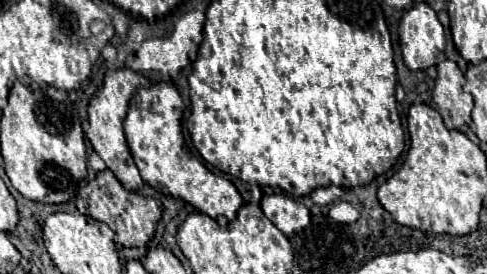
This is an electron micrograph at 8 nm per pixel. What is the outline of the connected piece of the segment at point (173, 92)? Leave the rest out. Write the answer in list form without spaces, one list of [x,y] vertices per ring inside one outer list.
[[[153,84],[149,88],[139,88],[131,102],[125,118],[125,136],[129,142],[129,150],[133,160],[141,172],[141,178],[159,190],[161,194],[181,198],[195,206],[199,212],[213,218],[217,224],[227,224],[237,216],[243,200],[237,188],[211,170],[207,170],[199,158],[194,156],[183,140],[181,132],[181,116],[183,116],[183,100],[173,84]]]

